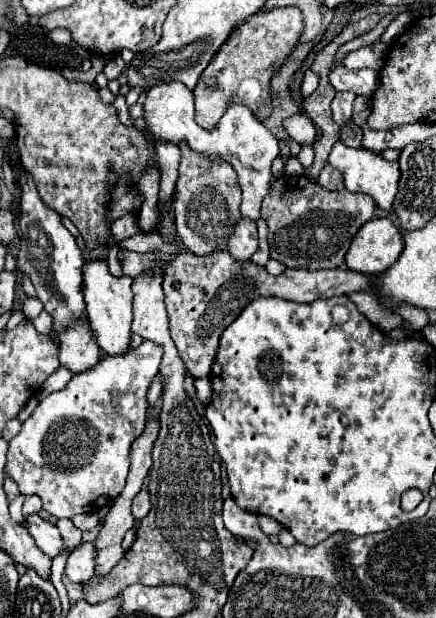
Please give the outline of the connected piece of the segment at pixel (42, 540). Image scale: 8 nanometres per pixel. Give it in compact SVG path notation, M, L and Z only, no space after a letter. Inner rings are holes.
M37 514L25 516L25 520L27 520L27 530L33 536L37 548L41 548L49 558L55 558L63 548L63 542L61 542L57 526L51 524L51 522L41 520Z

